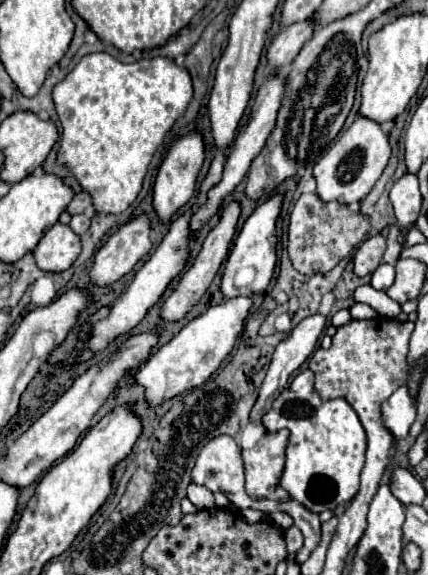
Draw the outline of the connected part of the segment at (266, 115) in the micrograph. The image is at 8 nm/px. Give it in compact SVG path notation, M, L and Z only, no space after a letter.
M273 75L273 77L265 79L265 83L259 87L259 93L257 93L255 103L253 103L251 113L249 113L249 119L247 119L245 127L239 129L233 145L229 147L229 155L227 155L227 159L225 159L225 169L223 169L221 181L207 191L207 201L195 211L195 215L193 215L191 221L189 221L189 229L191 229L191 235L193 235L193 237L199 235L201 227L219 211L219 207L221 207L221 203L225 201L225 197L227 197L229 193L233 193L233 189L243 181L243 177L245 177L245 173L247 173L253 157L259 155L259 151L263 149L269 133L271 133L273 127L275 127L275 119L277 119L279 103L281 103L281 97L283 97L283 89L285 89L285 77L283 77L283 75Z

